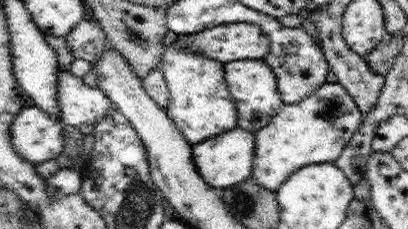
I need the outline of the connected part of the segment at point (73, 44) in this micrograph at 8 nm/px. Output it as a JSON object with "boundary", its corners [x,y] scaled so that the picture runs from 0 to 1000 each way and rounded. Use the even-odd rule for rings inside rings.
{"boundary":[[[221,70],[201,79],[159,166],[181,258],[208,258],[225,284],[260,223],[260,157]]]}

